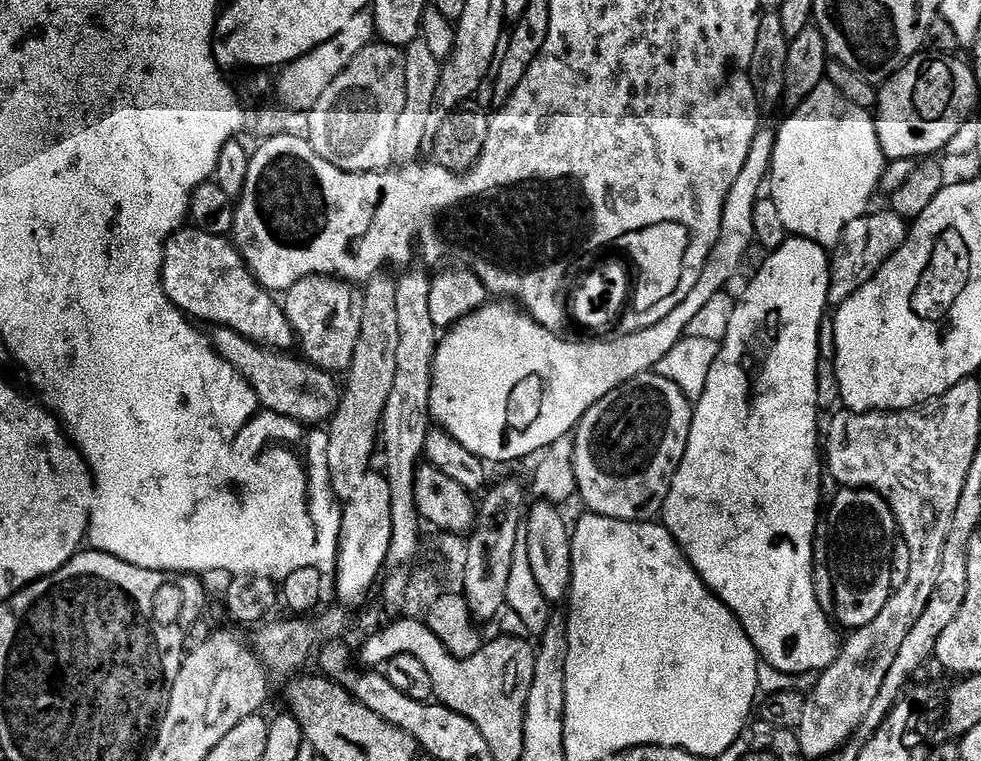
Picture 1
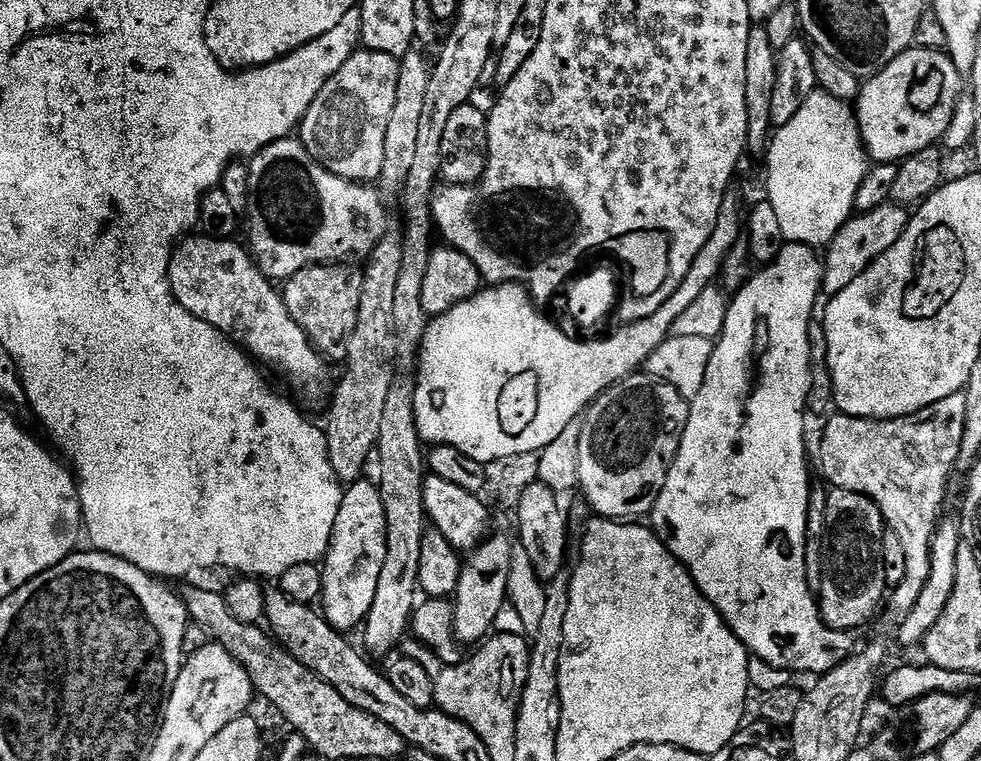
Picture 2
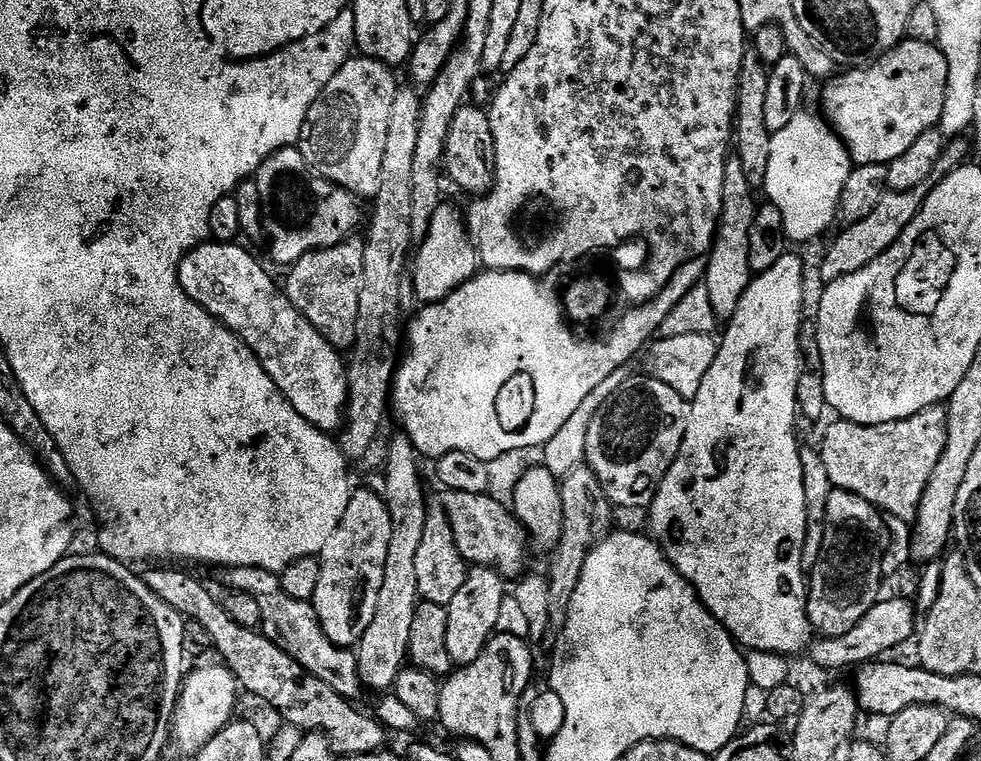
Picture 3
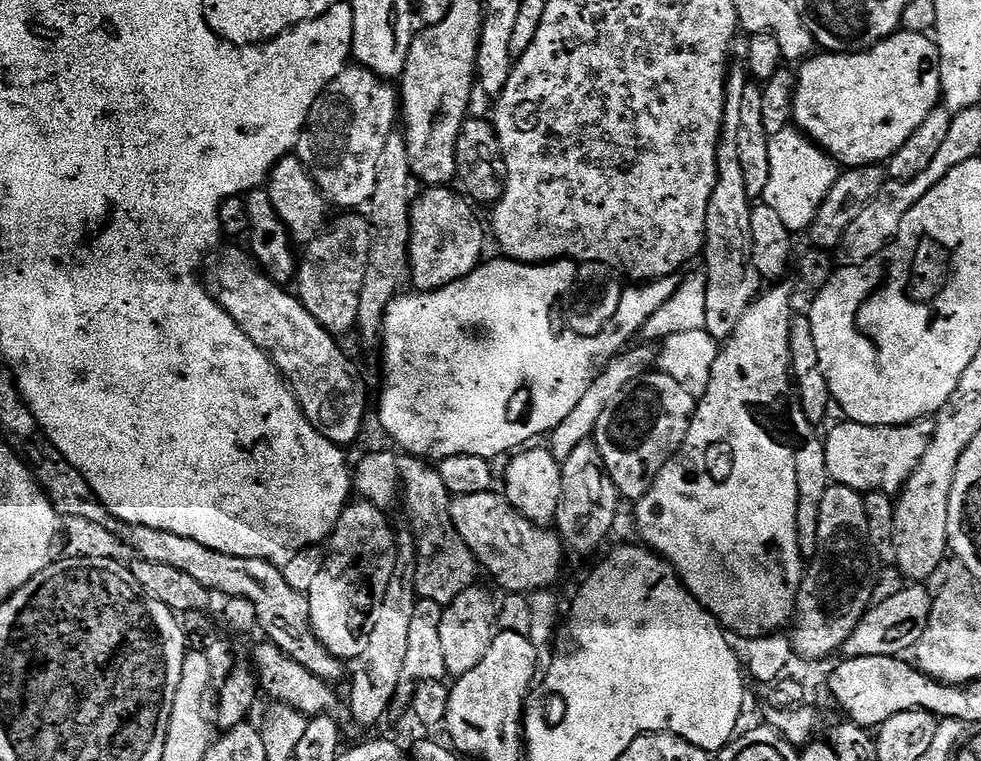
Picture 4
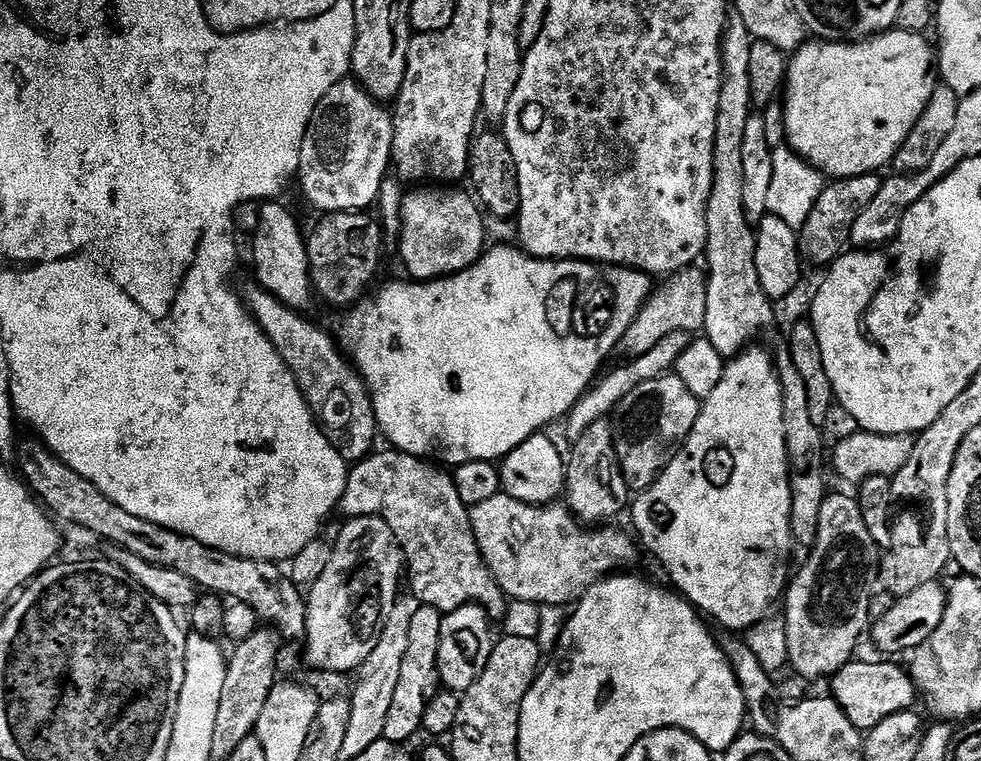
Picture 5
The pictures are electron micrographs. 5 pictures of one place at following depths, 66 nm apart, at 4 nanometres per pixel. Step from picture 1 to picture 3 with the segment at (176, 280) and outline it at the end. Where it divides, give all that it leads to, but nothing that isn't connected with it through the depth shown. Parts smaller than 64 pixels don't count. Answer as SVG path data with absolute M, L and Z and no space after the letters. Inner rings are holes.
M205 242L199 244L193 252L188 252L180 263L180 285L182 290L198 306L206 309L220 323L246 342L250 350L262 362L266 374L274 382L276 390L283 394L319 432L336 434L344 427L348 411L348 365L341 349L335 348L318 329L298 311L290 301L288 293L272 281L272 276L247 252L239 248L236 242Z

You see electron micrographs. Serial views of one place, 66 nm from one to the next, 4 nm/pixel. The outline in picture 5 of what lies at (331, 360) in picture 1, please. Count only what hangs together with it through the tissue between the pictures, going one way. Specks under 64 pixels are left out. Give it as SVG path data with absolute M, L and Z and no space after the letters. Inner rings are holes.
M367 211L329 212L319 217L312 233L307 233L308 273L312 275L312 287L315 295L328 304L351 306L357 303L369 291L368 283L380 268L380 247L386 236L381 221L375 215L368 215L372 214Z

